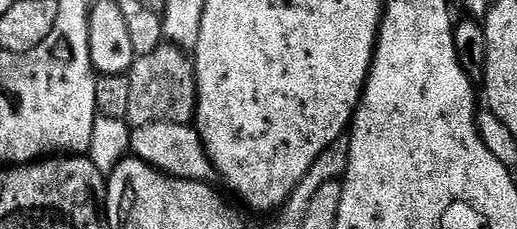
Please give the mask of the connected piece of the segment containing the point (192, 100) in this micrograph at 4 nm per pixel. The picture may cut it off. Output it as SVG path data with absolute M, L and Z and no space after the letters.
M163 43L158 50L145 56L137 56L134 66L128 71L130 82L130 110L127 121L132 128L146 126L150 122L174 122L192 124L196 118L196 66L193 57L178 45Z

